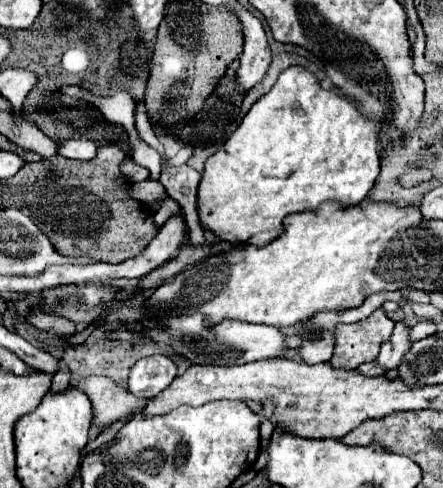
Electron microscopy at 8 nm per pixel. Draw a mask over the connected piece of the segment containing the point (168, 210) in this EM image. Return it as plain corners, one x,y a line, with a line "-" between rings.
172,198
166,199
162,206
157,210
157,214
153,216
156,227
161,228
167,220
179,212
180,209
180,205
178,205

